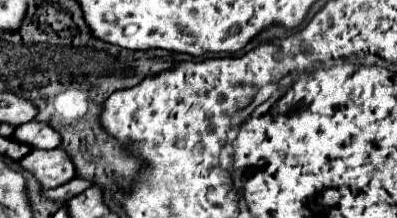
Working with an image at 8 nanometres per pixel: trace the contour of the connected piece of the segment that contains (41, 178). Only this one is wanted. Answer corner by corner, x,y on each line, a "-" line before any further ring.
59,147
51,151
33,149
19,161
19,165
21,169
33,173
43,189
59,187
75,177
75,167
71,167
71,161
67,159
67,155
63,155

